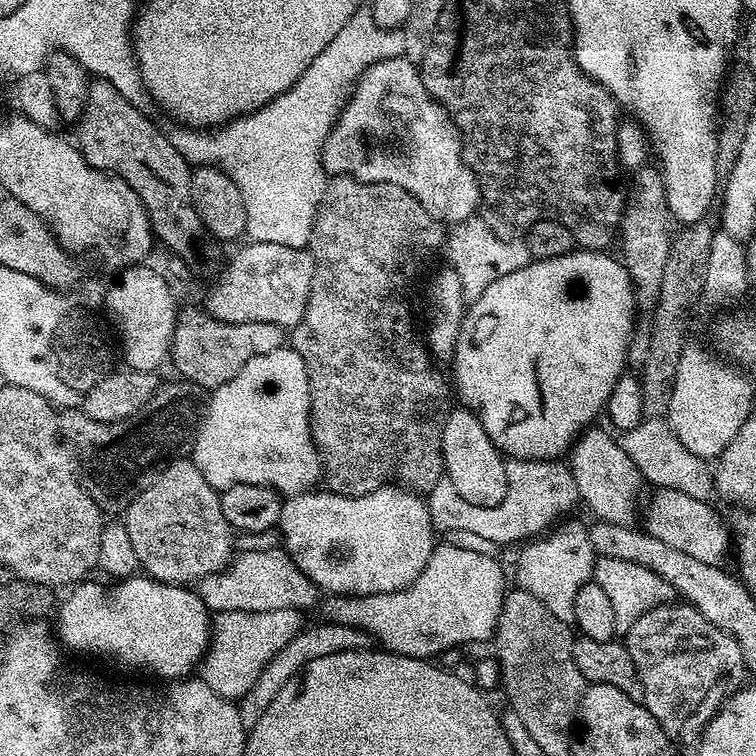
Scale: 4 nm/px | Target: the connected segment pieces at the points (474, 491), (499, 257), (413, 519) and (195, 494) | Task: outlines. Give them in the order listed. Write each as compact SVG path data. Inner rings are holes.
M463 406L453 407L442 430L442 452L445 477L453 483L458 494L482 509L498 506L506 496L509 483L500 450L490 442L477 416Z
M469 218L461 224L451 225L446 236L447 263L458 274L458 282L462 282L465 301L471 302L490 286L490 282L498 282L498 278L506 278L506 274L514 274L514 270L522 270L530 262L526 246L520 240L503 240L488 229L480 218Z
M395 486L379 488L370 494L362 494L361 496L343 496L337 492L329 492L327 490L309 490L301 492L299 496L287 497L280 506L278 532L284 535L284 542L282 542L283 550L288 552L289 557L297 564L298 570L306 578L312 580L320 590L334 596L373 596L374 594L397 592L406 586L410 586L414 582L414 578L418 578L418 574L422 574L422 570L426 566L433 548L438 543L438 536L432 527L432 519L428 513L427 503L417 493ZM334 505L340 508L340 512L332 514L332 506Z
M191 459L175 460L122 514L122 523L126 526L126 534L130 534L130 543L138 553L138 562L141 569L153 580L163 580L166 584L191 585L205 577L224 571L233 559L232 536L234 529L226 522L226 514L222 514L220 492L202 478L198 466Z

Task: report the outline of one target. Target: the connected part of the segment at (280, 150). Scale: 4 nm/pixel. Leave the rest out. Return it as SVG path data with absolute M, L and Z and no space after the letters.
M361 6L326 50L306 66L302 78L290 90L278 94L257 112L247 112L211 130L173 127L173 132L167 133L168 141L193 169L220 168L238 186L246 210L244 230L249 241L304 248L329 181L320 151L334 122L363 72L386 58L403 56L404 52L404 32L378 26L371 7Z

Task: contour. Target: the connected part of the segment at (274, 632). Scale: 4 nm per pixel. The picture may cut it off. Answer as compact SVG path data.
M290 608L265 613L250 613L247 610L215 613L212 639L198 668L199 679L204 680L214 694L239 702L252 689L254 682L258 682L262 670L278 654L278 650L282 650L282 646L286 646L305 627L306 620L302 617L300 610Z

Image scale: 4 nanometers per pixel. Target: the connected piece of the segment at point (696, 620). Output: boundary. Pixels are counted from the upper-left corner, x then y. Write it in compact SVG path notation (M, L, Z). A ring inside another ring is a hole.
M669 602L642 614L626 634L626 647L644 687L644 707L656 719L658 726L662 726L673 745L695 746L700 743L704 728L716 717L725 700L745 683L746 669L742 650L735 638L714 626L714 622L706 619L691 604L676 603Z

